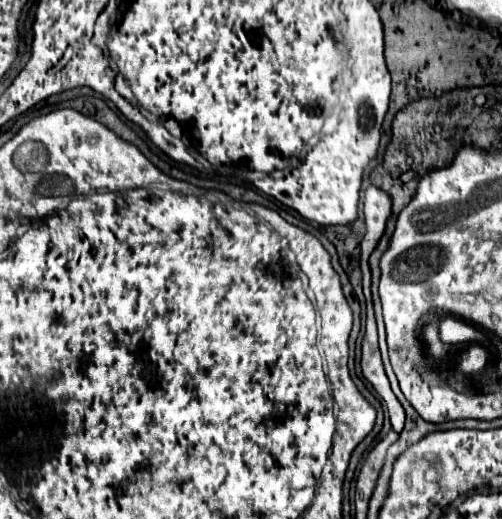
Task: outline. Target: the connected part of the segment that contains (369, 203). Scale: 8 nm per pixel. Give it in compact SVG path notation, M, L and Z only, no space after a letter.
M376 186L366 188L366 204L364 204L364 224L366 232L360 242L360 270L362 270L362 282L370 284L370 270L368 270L368 256L376 248L386 220L390 216L390 198L386 192L378 190Z

